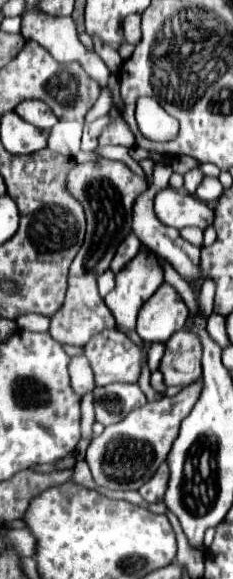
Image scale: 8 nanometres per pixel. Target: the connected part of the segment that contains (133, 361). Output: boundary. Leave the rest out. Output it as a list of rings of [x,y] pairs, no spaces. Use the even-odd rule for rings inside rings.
[[[110,329],[94,335],[84,347],[94,369],[96,385],[136,383],[140,377],[140,349],[122,331]]]

